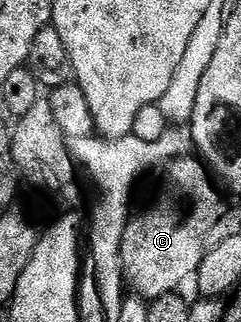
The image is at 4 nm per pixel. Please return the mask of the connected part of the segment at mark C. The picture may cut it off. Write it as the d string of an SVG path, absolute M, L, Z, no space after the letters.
M179 157L165 164L166 188L159 193L158 199L154 199L142 212L135 214L130 224L124 229L122 238L122 272L126 275L129 290L135 296L147 301L153 301L164 297L170 292L177 292L181 283L186 278L197 276L198 266L202 263L202 257L208 248L206 235L216 225L214 220L214 190L215 184L208 174L207 168L198 163L190 163L186 167L185 158Z

